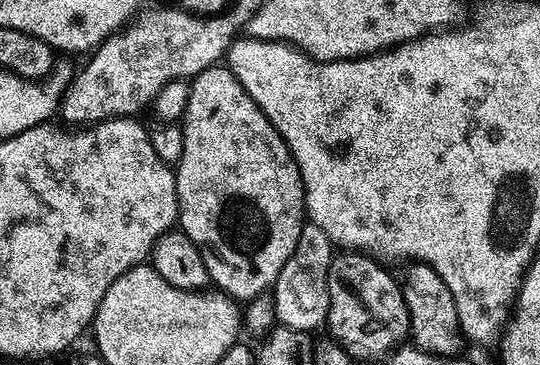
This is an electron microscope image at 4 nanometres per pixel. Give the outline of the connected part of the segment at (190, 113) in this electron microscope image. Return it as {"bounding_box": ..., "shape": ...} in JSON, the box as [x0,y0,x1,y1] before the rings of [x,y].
{"bounding_box":[175,66,307,302],"shape":[[[225,66],[208,68],[192,77],[180,130],[183,134],[183,154],[179,163],[175,165],[180,231],[185,232],[187,238],[191,238],[191,242],[195,242],[195,246],[199,246],[199,254],[203,254],[203,262],[209,271],[209,279],[220,291],[227,296],[232,296],[238,302],[254,300],[256,296],[262,296],[272,289],[273,284],[279,278],[279,270],[283,270],[287,258],[291,258],[291,254],[295,250],[295,242],[299,242],[301,227],[307,223],[305,187],[301,181],[301,172],[297,169],[295,158],[289,147],[283,142],[283,138],[275,130],[275,126],[271,126],[271,122],[263,114],[263,110],[259,110],[259,106],[251,98],[251,94],[247,94],[247,90],[243,90],[243,86],[235,78],[235,74]]]}

